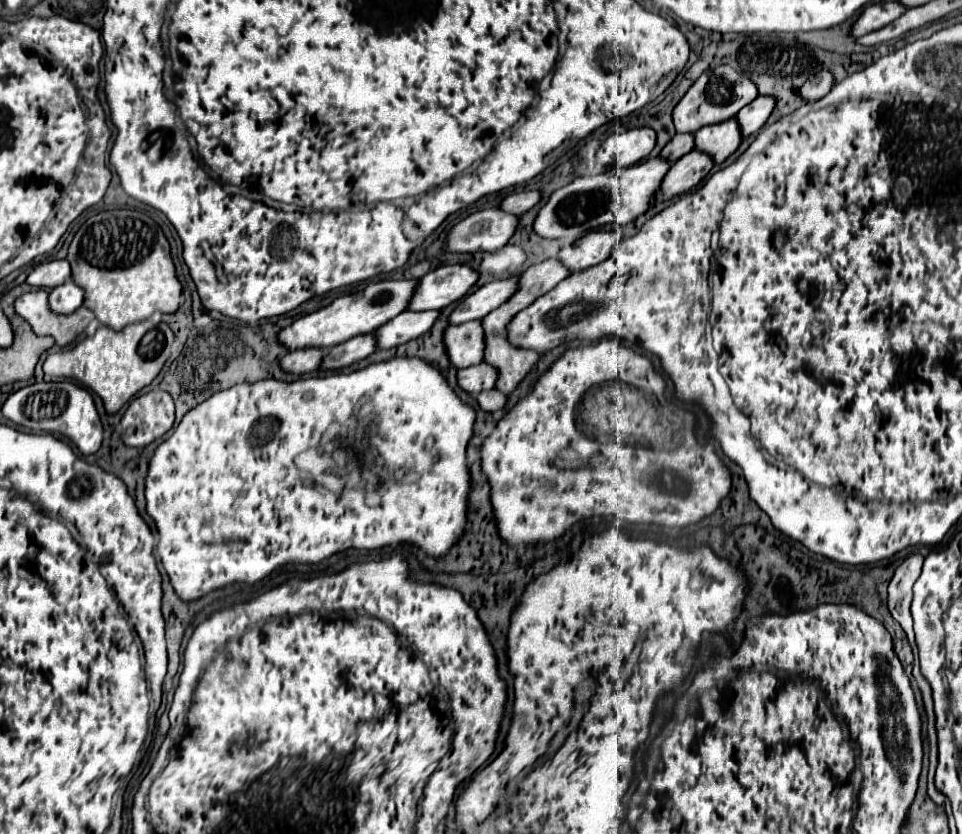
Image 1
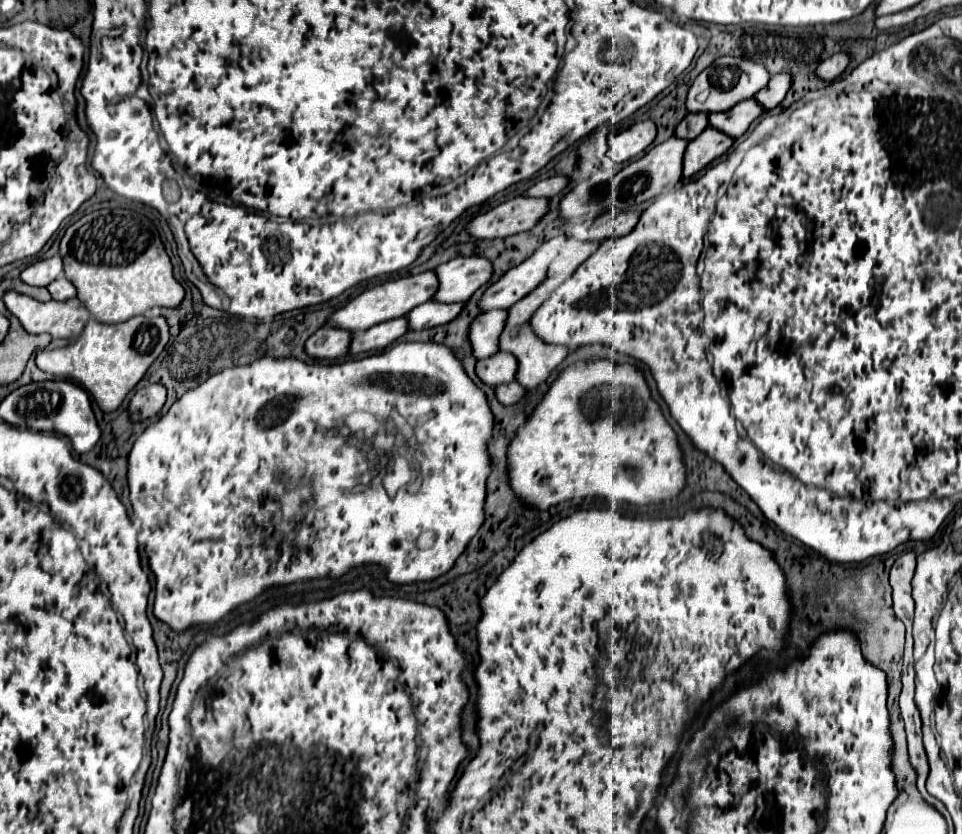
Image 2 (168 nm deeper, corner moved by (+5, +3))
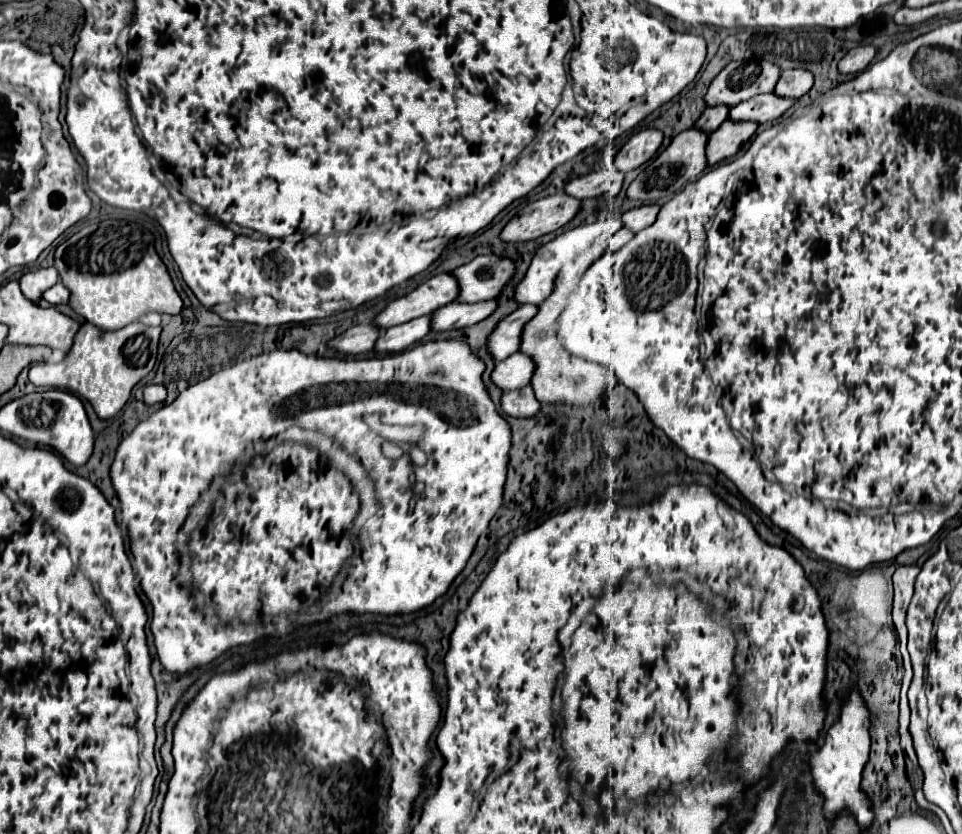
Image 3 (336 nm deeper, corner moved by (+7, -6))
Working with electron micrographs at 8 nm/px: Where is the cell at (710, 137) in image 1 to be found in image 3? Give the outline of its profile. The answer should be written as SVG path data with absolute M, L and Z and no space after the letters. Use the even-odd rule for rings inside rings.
M774 92L758 94L746 102L740 102L730 110L730 120L754 120L754 122L770 122L780 118L788 108L796 104L796 98L784 98Z

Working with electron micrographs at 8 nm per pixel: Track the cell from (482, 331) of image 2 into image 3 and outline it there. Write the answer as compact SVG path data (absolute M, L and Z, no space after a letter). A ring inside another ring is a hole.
M522 304L516 312L506 316L496 326L496 330L488 338L488 352L492 354L494 362L500 362L500 360L508 358L510 354L518 352L522 330L536 314L538 314L538 306Z

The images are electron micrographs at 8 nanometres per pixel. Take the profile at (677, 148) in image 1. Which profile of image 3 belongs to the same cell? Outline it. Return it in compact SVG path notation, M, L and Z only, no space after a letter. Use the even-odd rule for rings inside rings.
M724 104L706 108L704 114L698 118L696 128L702 128L704 132L714 132L728 118L728 112L730 112L730 106L724 106Z

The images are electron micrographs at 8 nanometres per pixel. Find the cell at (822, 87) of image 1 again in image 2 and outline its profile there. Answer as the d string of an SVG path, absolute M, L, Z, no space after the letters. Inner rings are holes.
M836 53L836 55L832 55L830 59L826 59L826 61L822 61L822 63L818 65L816 77L822 79L822 81L826 81L826 83L830 83L830 81L834 81L836 77L840 77L840 73L848 67L848 61L850 61L848 55Z

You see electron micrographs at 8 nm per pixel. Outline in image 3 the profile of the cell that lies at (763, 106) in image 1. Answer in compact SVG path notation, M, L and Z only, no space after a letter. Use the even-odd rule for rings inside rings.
M798 68L798 70L784 70L774 92L778 92L778 96L800 98L806 92L810 92L812 86L814 86L812 72L806 72L802 68Z

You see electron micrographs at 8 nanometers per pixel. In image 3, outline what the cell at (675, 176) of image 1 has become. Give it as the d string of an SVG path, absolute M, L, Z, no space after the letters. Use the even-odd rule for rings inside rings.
M726 120L724 124L720 124L720 128L714 130L708 140L708 148L706 148L708 164L712 166L716 162L736 156L740 148L754 136L756 128L758 122L742 122L742 120L740 122Z

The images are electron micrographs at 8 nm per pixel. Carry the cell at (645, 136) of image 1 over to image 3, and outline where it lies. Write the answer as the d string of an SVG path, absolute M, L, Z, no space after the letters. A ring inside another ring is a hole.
M648 128L648 130L636 132L622 146L622 150L618 152L618 156L616 156L616 168L620 172L630 172L630 170L642 166L644 162L648 162L656 154L656 150L660 148L662 140L664 140L662 130Z

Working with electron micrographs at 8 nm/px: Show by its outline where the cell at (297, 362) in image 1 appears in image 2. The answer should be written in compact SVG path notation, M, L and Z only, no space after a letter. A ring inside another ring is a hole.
M320 327L308 341L306 341L306 355L312 359L336 359L346 355L348 343L352 333L334 327Z

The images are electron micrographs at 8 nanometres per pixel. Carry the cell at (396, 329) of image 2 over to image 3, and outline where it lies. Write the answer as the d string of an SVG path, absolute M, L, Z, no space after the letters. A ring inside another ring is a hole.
M432 316L414 318L402 326L392 326L382 332L376 344L376 352L402 352L414 342L422 340L432 330Z

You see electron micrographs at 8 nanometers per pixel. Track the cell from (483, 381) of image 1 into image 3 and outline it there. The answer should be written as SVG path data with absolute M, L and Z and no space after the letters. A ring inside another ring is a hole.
M516 352L496 364L496 368L492 372L492 380L502 390L518 390L518 388L524 388L526 384L530 384L534 370L536 370L534 360L528 354Z

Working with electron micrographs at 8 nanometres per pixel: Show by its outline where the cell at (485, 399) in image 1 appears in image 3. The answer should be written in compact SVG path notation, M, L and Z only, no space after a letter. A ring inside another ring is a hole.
M524 386L520 390L510 390L502 394L502 410L508 416L516 418L532 418L540 410L540 402L534 396L532 386Z

